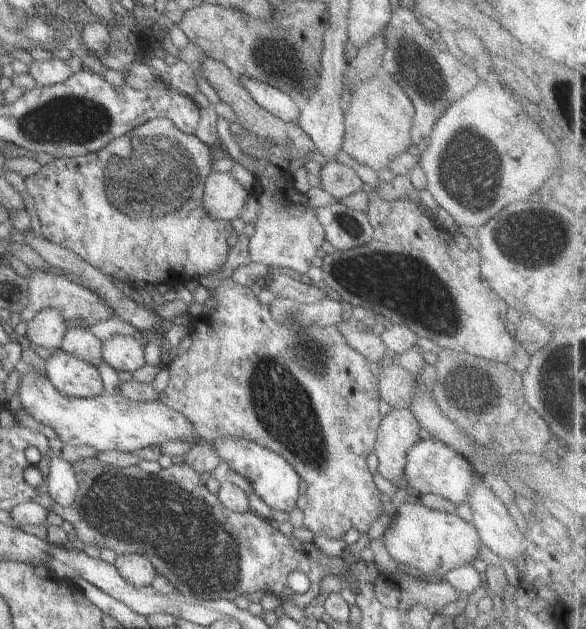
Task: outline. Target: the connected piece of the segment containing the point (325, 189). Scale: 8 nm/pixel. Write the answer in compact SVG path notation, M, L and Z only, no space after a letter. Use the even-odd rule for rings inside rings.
M334 161L321 167L318 178L318 189L323 194L331 196L333 201L357 192L362 184L353 169Z

